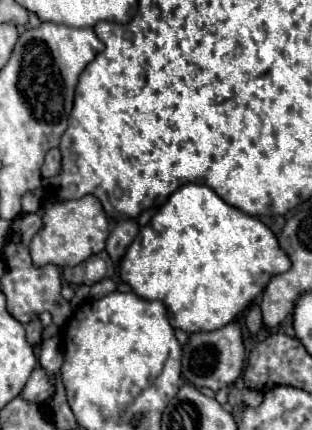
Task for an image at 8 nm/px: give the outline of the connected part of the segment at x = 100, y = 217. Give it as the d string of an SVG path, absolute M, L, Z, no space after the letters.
M95 196L53 202L43 214L43 228L37 232L37 236L33 236L29 244L31 260L33 264L37 264L37 268L45 264L55 264L59 268L77 266L89 256L105 250L105 238L109 236L109 228L109 218L105 216L105 210Z

